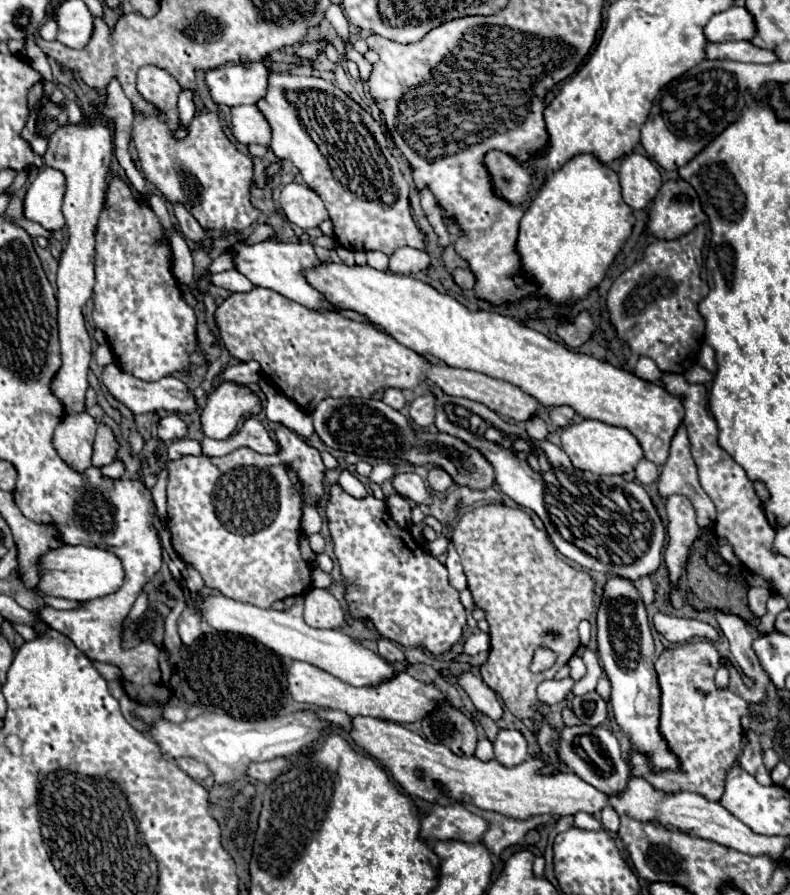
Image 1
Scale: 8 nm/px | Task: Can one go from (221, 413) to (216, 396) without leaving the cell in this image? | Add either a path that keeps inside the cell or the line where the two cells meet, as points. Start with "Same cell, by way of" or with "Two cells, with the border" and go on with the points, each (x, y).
Same cell, by way of (220, 405)

